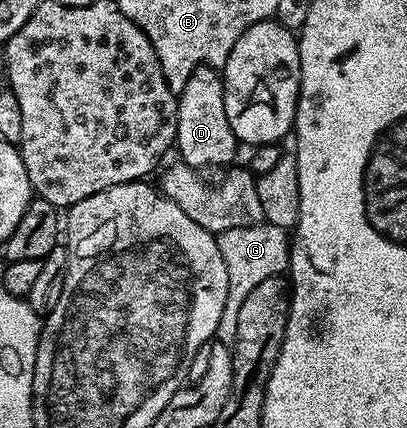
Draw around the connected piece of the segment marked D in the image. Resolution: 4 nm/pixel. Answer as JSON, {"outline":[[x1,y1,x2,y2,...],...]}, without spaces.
{"outline":[[207,65,198,67,178,93,178,128,175,148,182,163,196,170,205,166,227,166,234,160,239,143,225,116,224,88,220,73]]}

